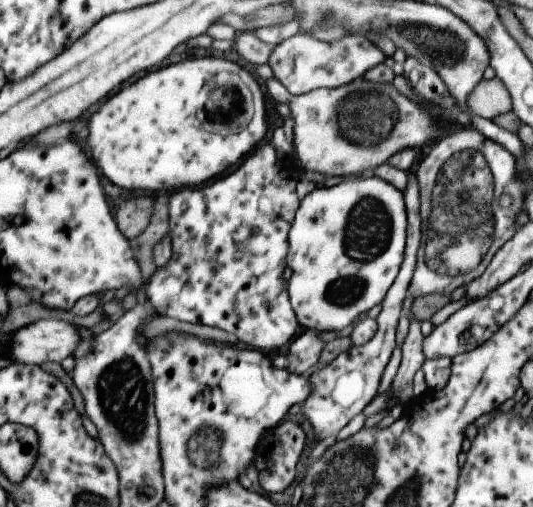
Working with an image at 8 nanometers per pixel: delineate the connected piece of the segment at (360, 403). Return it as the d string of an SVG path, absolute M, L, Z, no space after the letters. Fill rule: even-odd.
M409 176L406 187L402 191L403 202L406 212L407 228L405 237L405 248L403 253L402 265L398 272L397 278L392 282L390 288L386 292L384 299L382 300L382 308L380 313L376 316L375 322L377 330L374 332L371 340L368 340L365 344L351 347L346 353L341 353L337 358L334 358L327 366L323 368L313 368L308 372L307 380L311 385L311 394L308 399L303 403L304 415L308 419L308 422L316 434L318 442L331 434L339 432L350 420L356 416L359 412L363 412L363 409L377 396L377 388L380 384L380 378L383 373L384 367L386 366L389 358L391 357L392 350L395 349L395 330L399 316L404 312L402 304L404 298L408 296L407 287L411 280L414 268L415 268L415 255L418 248L421 246L421 219L419 216L419 193L417 183L415 182L414 176Z

